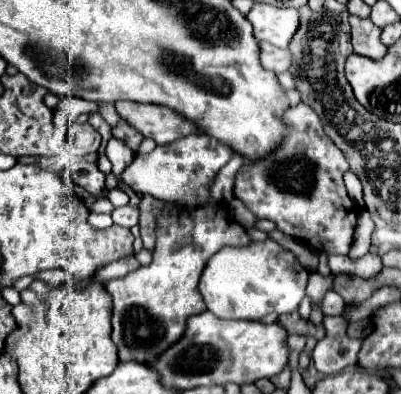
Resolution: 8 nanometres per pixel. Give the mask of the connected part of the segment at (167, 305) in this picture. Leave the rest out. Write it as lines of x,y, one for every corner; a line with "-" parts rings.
190,134
190,136
184,136
170,144
156,146
150,154
136,154
134,162
124,170
122,178
136,194
152,194
154,198
182,204
186,210
172,210
172,212
164,212
162,216
158,216
160,226
156,230
156,234
158,234
156,250
154,250
152,262
148,266
142,266
136,272
126,274
124,278
106,282
106,290
112,294
112,300
114,300
112,340
118,346
120,360
144,362
144,358
156,358
156,354
160,354
160,350
172,346
172,342
176,342
176,338
180,334
184,334
186,318
206,310
206,304
198,292
198,280
200,280
200,274
202,274
208,258
214,256
222,246
246,246
250,242
244,228
228,216
226,204
212,202
208,196
210,182
214,180
216,172
230,158
232,158
232,150
226,144
222,144
210,136

